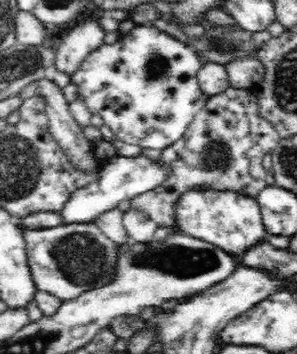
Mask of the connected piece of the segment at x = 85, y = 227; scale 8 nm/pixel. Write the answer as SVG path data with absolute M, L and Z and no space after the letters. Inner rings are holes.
M71 222L55 227L21 226L26 262L38 290L56 294L61 300L74 298L88 287L98 286L113 271L116 243L93 222Z

